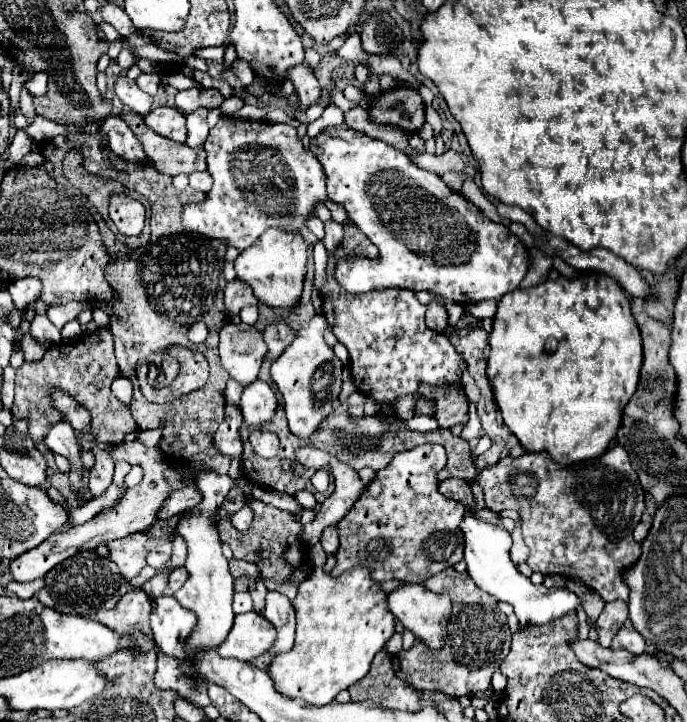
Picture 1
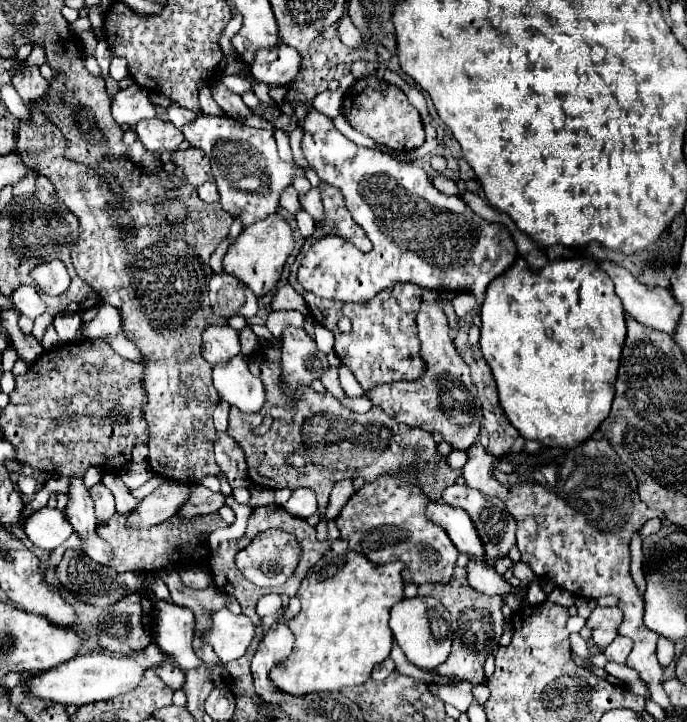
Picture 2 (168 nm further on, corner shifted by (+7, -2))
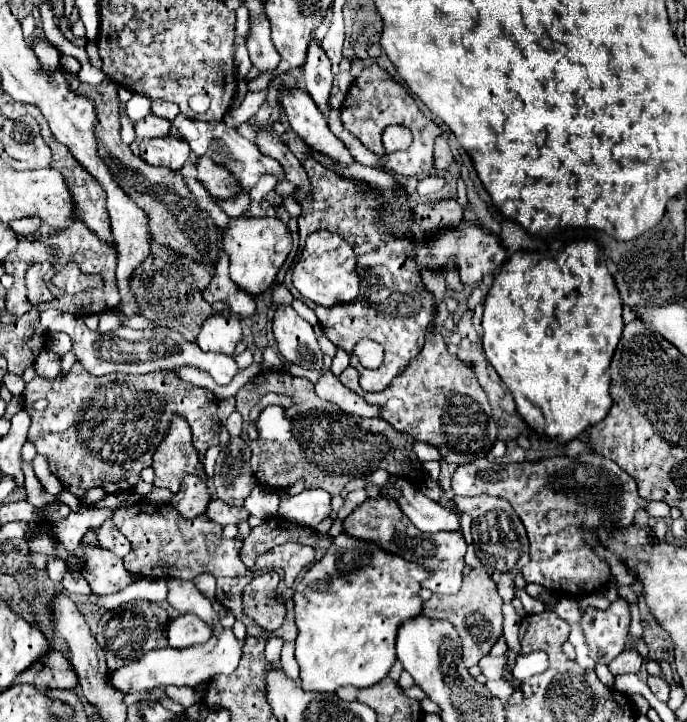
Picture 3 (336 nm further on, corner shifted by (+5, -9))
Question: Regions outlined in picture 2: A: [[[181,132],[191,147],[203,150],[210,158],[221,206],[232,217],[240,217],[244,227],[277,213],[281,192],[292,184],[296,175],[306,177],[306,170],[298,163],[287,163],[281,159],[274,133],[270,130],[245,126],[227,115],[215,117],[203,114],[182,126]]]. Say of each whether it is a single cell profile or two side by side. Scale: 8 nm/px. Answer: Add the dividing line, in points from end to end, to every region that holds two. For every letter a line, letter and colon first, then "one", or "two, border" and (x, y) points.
A: one

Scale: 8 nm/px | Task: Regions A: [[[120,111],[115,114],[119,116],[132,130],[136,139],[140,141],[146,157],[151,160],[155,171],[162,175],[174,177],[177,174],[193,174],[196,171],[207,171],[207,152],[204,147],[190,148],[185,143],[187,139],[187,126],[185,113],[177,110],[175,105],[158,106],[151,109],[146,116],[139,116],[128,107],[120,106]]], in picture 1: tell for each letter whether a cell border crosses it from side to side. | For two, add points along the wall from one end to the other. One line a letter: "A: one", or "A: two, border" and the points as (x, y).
A: two, border (144, 117), (143, 122), (158, 134), (184, 143)

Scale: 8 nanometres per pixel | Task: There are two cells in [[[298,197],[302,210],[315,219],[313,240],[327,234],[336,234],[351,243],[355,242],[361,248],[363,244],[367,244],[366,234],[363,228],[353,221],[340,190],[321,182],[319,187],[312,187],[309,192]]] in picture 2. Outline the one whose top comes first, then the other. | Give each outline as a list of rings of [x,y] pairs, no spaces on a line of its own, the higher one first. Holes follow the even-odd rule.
[[[321,182],[318,188],[324,206],[324,214],[322,223],[316,223],[313,240],[318,240],[327,234],[336,234],[363,248],[363,244],[367,244],[366,234],[364,234],[363,228],[353,221],[340,190],[325,182]]]
[[[318,187],[310,188],[306,194],[301,194],[299,197],[299,203],[302,206],[302,210],[305,210],[315,219],[316,223],[322,223],[324,206],[322,204],[322,198],[320,196],[320,190]]]

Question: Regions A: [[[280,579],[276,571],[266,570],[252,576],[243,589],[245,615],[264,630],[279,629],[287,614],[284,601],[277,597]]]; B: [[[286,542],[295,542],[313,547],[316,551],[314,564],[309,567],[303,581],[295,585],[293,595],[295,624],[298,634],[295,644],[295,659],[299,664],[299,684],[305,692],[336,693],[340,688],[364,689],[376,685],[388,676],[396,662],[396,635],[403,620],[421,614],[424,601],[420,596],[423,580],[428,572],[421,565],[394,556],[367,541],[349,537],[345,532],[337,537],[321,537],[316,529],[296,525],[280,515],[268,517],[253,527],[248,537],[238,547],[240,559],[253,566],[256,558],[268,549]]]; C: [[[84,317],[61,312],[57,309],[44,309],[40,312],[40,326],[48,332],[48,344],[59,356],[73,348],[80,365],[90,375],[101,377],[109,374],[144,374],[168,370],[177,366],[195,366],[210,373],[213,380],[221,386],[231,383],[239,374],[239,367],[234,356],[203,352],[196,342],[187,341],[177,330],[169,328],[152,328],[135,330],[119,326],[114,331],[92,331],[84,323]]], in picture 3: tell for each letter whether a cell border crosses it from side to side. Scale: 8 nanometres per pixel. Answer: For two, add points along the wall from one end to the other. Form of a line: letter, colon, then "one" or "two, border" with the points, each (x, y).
A: one
B: two, border (332, 538), (331, 543), (321, 558), (314, 562)
C: two, border (48, 332), (50, 330), (66, 332), (70, 337), (72, 347)

